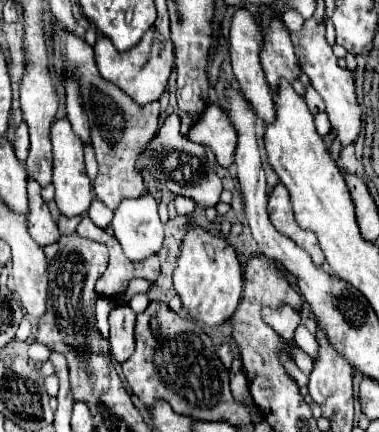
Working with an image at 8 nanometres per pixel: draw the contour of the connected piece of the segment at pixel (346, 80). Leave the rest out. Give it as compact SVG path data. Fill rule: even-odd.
M316 19L304 21L302 29L294 35L294 43L296 43L294 53L298 57L302 71L308 75L312 87L320 93L320 97L326 103L326 115L330 119L332 129L336 131L336 139L342 145L354 143L356 137L360 135L360 121L362 121L362 111L358 107L356 93L354 93L354 77L352 71L342 69L338 65L338 57L332 53L332 47L324 37L324 21L316 21Z

